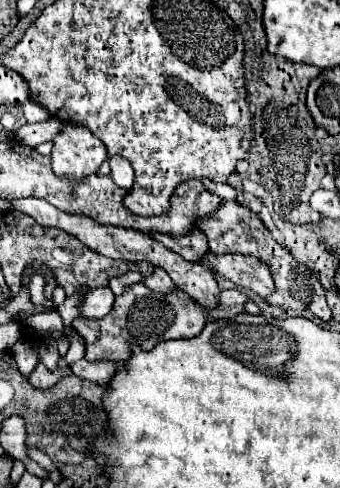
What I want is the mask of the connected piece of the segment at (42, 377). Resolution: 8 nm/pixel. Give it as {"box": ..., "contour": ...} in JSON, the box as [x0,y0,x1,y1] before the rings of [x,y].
{"box":[29,363,71,389],"contour":[[[39,363],[37,367],[35,367],[35,371],[29,375],[29,383],[33,385],[33,387],[37,387],[37,389],[51,389],[59,379],[63,379],[65,375],[69,375],[71,371],[69,371],[69,367],[65,367],[65,365],[61,365],[57,371],[47,371],[45,369],[45,365],[43,363]]]}

